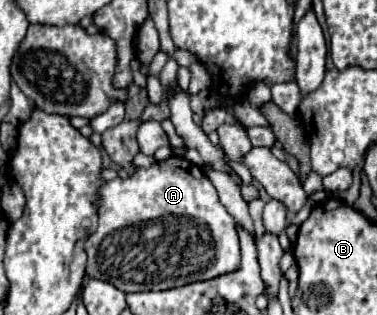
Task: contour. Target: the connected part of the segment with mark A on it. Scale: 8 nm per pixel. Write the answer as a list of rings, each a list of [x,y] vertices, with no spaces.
[[[169,156],[163,162],[155,162],[149,168],[139,168],[133,176],[129,178],[115,178],[111,182],[105,182],[105,186],[99,190],[99,228],[87,238],[85,242],[85,252],[89,256],[87,260],[87,274],[91,278],[99,278],[105,282],[111,282],[113,286],[117,286],[123,292],[143,292],[143,290],[169,290],[175,286],[183,286],[187,282],[197,282],[203,278],[215,278],[215,274],[225,274],[227,270],[235,270],[235,266],[239,266],[239,238],[235,232],[235,220],[231,218],[231,214],[227,214],[227,208],[219,202],[217,190],[215,186],[209,182],[209,178],[203,174],[203,170],[195,164],[191,164],[187,158],[183,156]]]

